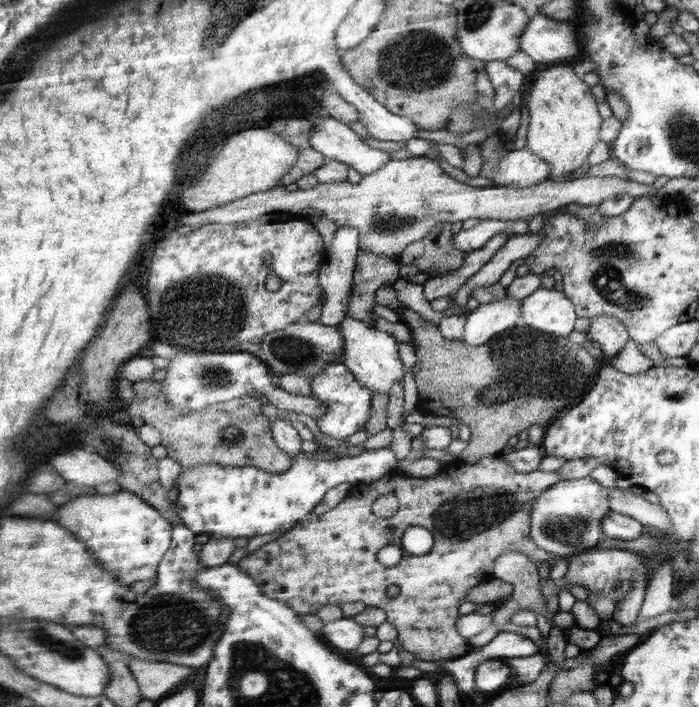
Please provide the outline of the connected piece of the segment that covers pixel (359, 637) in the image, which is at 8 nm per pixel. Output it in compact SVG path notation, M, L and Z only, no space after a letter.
M343 617L339 620L324 623L322 638L338 650L356 651L362 640L365 640L364 628L358 621Z

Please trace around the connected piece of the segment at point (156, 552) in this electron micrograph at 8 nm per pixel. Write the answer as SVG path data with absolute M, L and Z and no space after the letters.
M118 491L110 495L94 494L92 496L77 496L57 508L56 521L73 532L83 543L93 557L111 573L114 573L123 583L131 585L138 580L150 580L157 575L157 567L165 558L172 546L173 525L158 512L149 502L142 500L133 492Z

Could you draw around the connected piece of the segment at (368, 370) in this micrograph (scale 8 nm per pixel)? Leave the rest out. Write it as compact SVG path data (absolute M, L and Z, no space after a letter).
M347 315L338 327L343 337L345 338L344 358L342 362L353 371L353 375L357 381L370 389L372 393L381 392L388 394L391 388L404 378L406 368L400 362L398 356L398 342L394 340L394 335L390 336L388 332L382 329L375 329L373 326L368 325L366 322L356 320Z

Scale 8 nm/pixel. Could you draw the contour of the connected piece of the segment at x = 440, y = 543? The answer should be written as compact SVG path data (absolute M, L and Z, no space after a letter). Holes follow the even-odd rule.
M499 454L488 456L484 459L480 459L474 464L468 463L468 462L461 462L460 464L457 463L457 465L454 468L452 468L452 466L448 466L448 468L450 468L450 470L444 470L444 472L439 472L436 476L433 476L430 478L412 478L412 477L407 477L406 475L399 474L398 472L395 472L393 474L384 475L382 478L380 478L380 480L377 480L377 481L374 481L371 483L360 482L360 483L353 484L352 487L350 488L349 492L345 496L345 498L336 507L332 508L331 510L328 510L328 512L326 512L325 514L318 515L315 513L310 513L309 515L304 516L304 518L301 518L300 522L294 524L294 526L290 530L287 530L284 534L280 534L279 537L277 538L277 540L268 542L268 544L263 544L261 546L261 548L258 548L258 550L254 550L254 552L246 554L246 556L242 557L241 560L239 562L237 562L237 564L239 567L242 567L244 570L246 570L248 572L248 574L255 581L257 581L257 583L259 584L259 587L262 588L262 592L264 592L266 596L269 596L269 597L273 598L274 600L279 600L279 601L286 603L287 605L290 605L292 608L294 608L294 610L296 612L302 613L302 615L308 615L308 614L316 615L319 612L319 610L321 610L322 606L325 606L328 604L340 606L341 604L344 604L345 602L364 602L366 607L367 606L380 607L386 611L386 615L388 617L389 623L392 624L392 626L394 626L394 628L396 628L396 630L398 630L397 639L400 642L400 644L402 645L404 652L412 653L412 655L414 655L414 657L415 657L415 660L420 659L422 661L440 661L440 660L458 659L460 656L466 655L467 653L469 653L469 650L470 650L470 645L467 643L467 640L464 637L460 636L460 634L458 634L458 632L457 632L456 625L457 625L458 617L460 617L460 614L458 613L458 607L462 603L467 601L468 591L471 588L474 588L474 586L478 586L481 582L489 581L490 579L493 578L492 571L494 570L495 560L498 557L502 556L502 554L504 554L504 552L506 552L507 550L510 550L511 548L515 548L515 550L517 550L518 552L521 552L522 554L524 554L524 556L527 556L534 564L537 565L537 567L538 567L538 565L542 564L542 562L545 562L545 563L549 564L550 566L552 566L555 563L555 561L558 559L558 556L555 555L553 552L543 549L540 545L537 545L534 541L532 541L532 539L530 539L530 519L529 518L530 518L530 511L532 508L532 503L534 502L534 500L536 500L536 498L538 498L538 496L540 496L540 494L542 494L542 492L546 492L548 488L550 488L551 486L554 486L558 482L561 482L562 480L561 480L561 474L558 471L544 471L544 470L536 469L536 470L533 470L532 472L518 472L504 457L502 457L502 455L499 455ZM390 493L392 493L392 494L394 494L394 496L398 497L398 500L399 500L398 512L396 514L394 514L394 516L391 516L390 518L380 518L379 516L374 515L372 512L372 507L371 507L373 500L376 500L376 498L378 498L379 496L382 496L385 494L390 494ZM387 526L392 526L392 528L395 528L394 539L386 539L386 537L384 537L383 532ZM411 526L421 526L422 528L426 528L426 530L429 530L430 532L432 532L433 535L435 535L435 543L434 543L434 546L432 547L432 550L430 550L430 552L427 552L426 554L423 554L422 556L412 556L412 554L408 554L408 552L406 552L404 550L404 548L401 548L401 534L407 528L410 528ZM389 544L398 546L398 548L401 548L401 550L402 550L401 561L399 561L393 567L384 566L384 564L382 564L382 562L379 562L378 558L376 557L376 554L378 554L378 550L380 550L381 548L384 548L384 546L388 546ZM388 586L398 586L398 588L400 588L400 593L396 597L389 598L386 595L386 590L388 590Z

